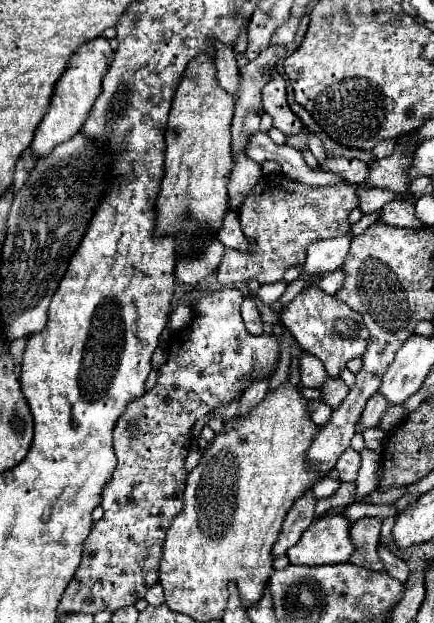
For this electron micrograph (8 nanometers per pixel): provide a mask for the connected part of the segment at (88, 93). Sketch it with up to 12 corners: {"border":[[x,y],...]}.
{"border":[[105,37],[71,55],[31,149],[81,131],[113,63]]}

